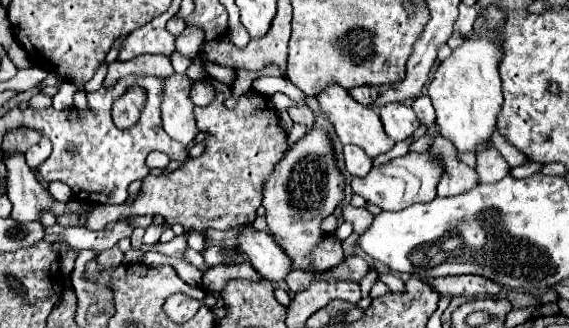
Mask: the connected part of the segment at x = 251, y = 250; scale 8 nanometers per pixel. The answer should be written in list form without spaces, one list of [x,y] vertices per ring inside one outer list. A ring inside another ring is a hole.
[[[243,226],[239,232],[239,250],[249,256],[251,266],[267,280],[285,280],[291,272],[291,260],[273,236],[253,226]]]

